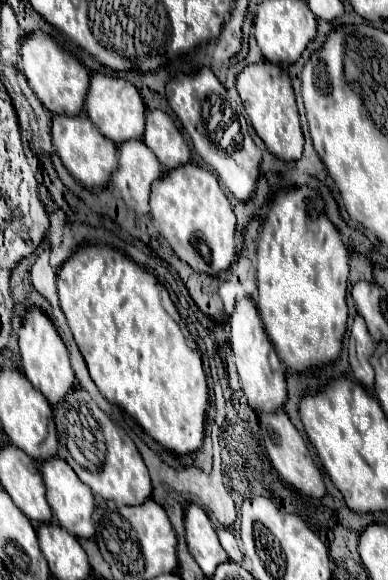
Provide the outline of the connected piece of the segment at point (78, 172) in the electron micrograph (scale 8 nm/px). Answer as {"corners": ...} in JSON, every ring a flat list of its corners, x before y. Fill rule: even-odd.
{"corners":[[55,115,53,117,53,145,57,149,59,159,65,169,83,185,83,187,105,187,111,181,113,171,117,169,117,145,103,135,99,135,97,127,89,123,87,115]]}

